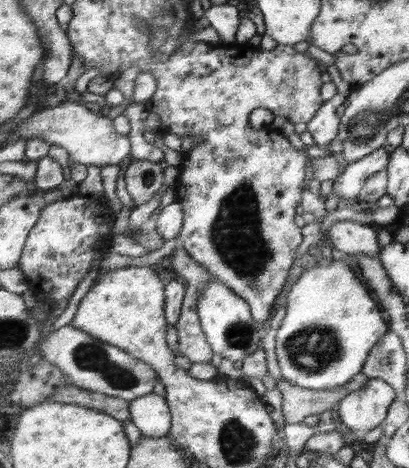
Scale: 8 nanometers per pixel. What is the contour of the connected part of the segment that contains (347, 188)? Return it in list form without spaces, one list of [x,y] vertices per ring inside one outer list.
[[[382,146],[369,156],[349,164],[343,174],[339,174],[333,180],[333,192],[337,192],[339,198],[344,200],[358,198],[366,179],[370,175],[386,169],[389,157],[390,153]]]

